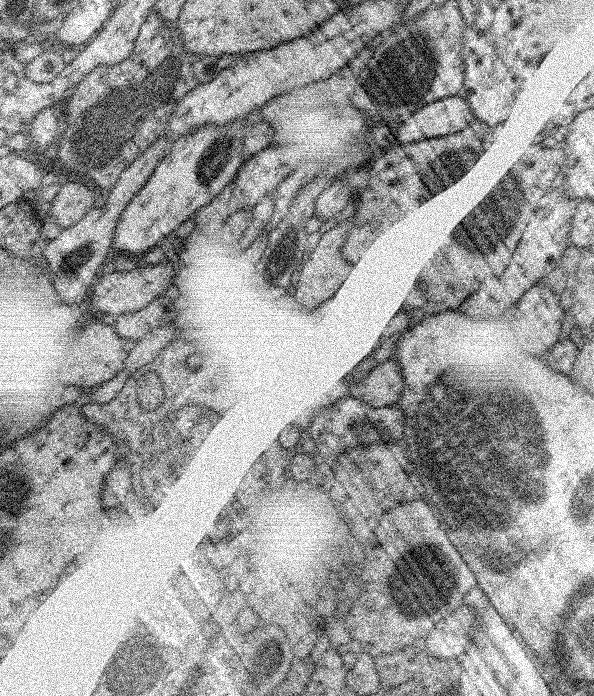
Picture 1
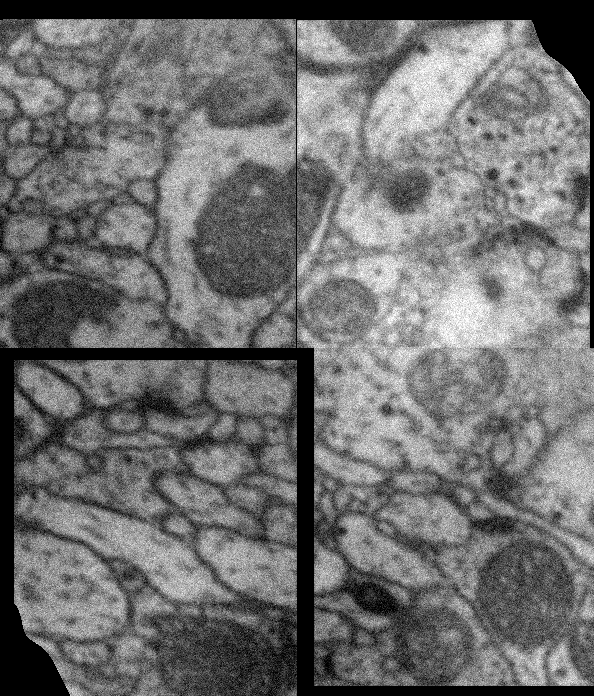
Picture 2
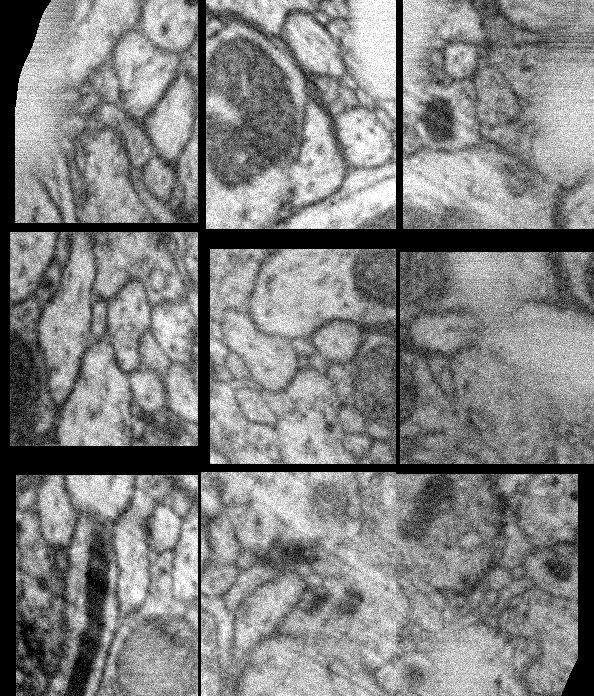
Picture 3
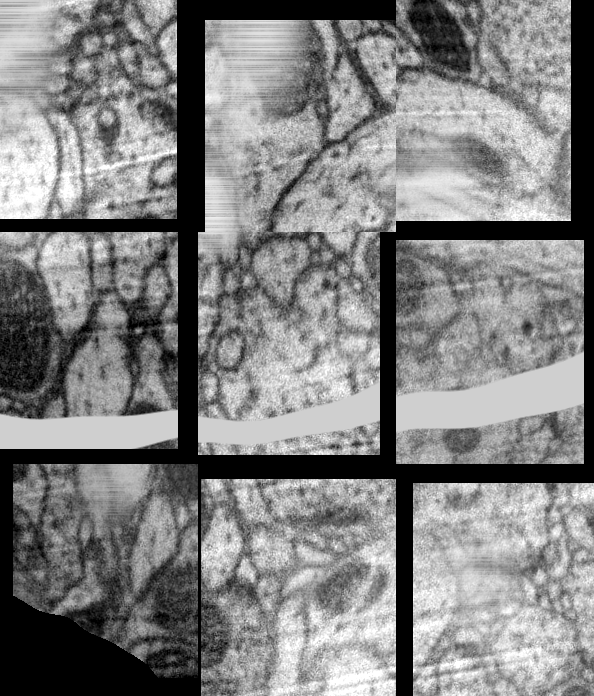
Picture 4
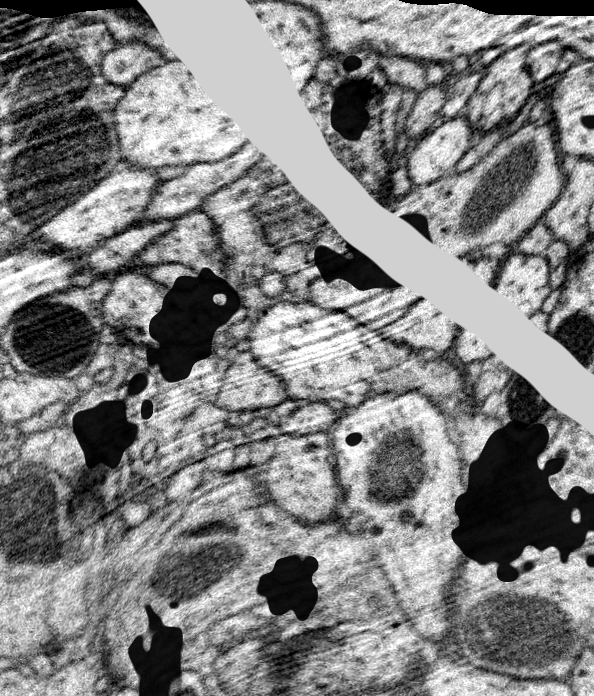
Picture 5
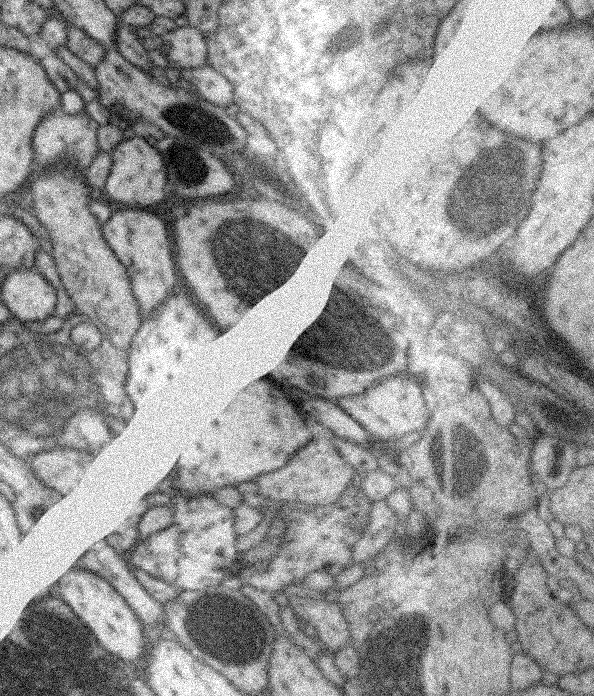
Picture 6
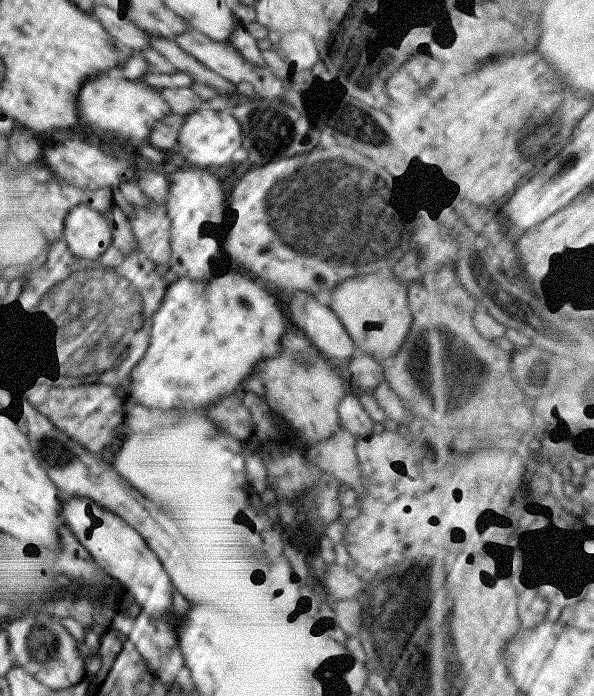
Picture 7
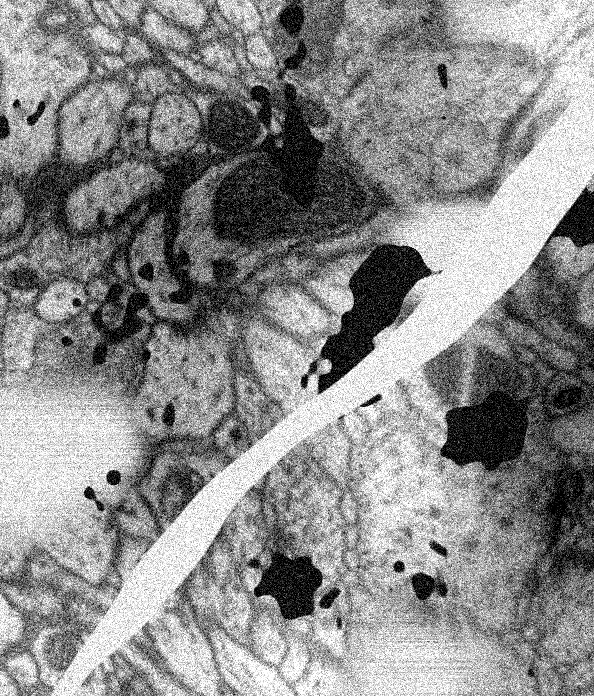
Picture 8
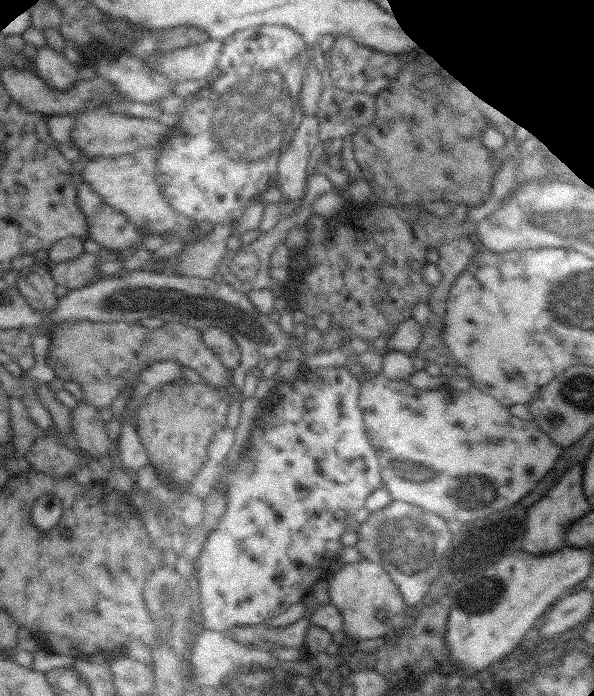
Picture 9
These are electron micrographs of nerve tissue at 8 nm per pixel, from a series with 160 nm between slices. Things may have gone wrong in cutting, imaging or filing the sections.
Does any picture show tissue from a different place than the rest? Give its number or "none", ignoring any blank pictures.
9

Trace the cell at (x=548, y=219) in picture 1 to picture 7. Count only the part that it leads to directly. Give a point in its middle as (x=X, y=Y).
(x=195, y=203)

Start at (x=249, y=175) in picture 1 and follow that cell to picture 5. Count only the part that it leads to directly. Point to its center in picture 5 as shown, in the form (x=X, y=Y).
(x=192, y=245)

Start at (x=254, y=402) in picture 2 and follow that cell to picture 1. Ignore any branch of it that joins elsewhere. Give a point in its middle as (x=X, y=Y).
(x=320, y=277)

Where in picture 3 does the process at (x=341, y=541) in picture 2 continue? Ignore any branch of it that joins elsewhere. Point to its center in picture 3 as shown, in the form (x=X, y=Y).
(x=130, y=537)

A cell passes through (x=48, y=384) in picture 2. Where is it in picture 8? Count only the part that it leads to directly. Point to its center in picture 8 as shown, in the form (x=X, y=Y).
(x=61, y=301)

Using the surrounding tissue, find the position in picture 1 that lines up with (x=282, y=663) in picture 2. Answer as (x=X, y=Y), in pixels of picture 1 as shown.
(x=64, y=181)

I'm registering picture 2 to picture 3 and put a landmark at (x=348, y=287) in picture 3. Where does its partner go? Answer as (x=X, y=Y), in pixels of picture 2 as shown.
(x=244, y=304)

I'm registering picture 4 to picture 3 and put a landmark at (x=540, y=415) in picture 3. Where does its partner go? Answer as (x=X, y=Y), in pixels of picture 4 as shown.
(x=545, y=320)

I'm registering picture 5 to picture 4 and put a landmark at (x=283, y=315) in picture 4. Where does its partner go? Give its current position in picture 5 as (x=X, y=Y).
(x=232, y=387)

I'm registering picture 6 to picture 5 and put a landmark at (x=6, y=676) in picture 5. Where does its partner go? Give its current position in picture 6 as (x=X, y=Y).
(x=518, y=610)

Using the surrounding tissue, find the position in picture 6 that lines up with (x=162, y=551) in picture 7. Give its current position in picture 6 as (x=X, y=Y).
(x=153, y=635)

